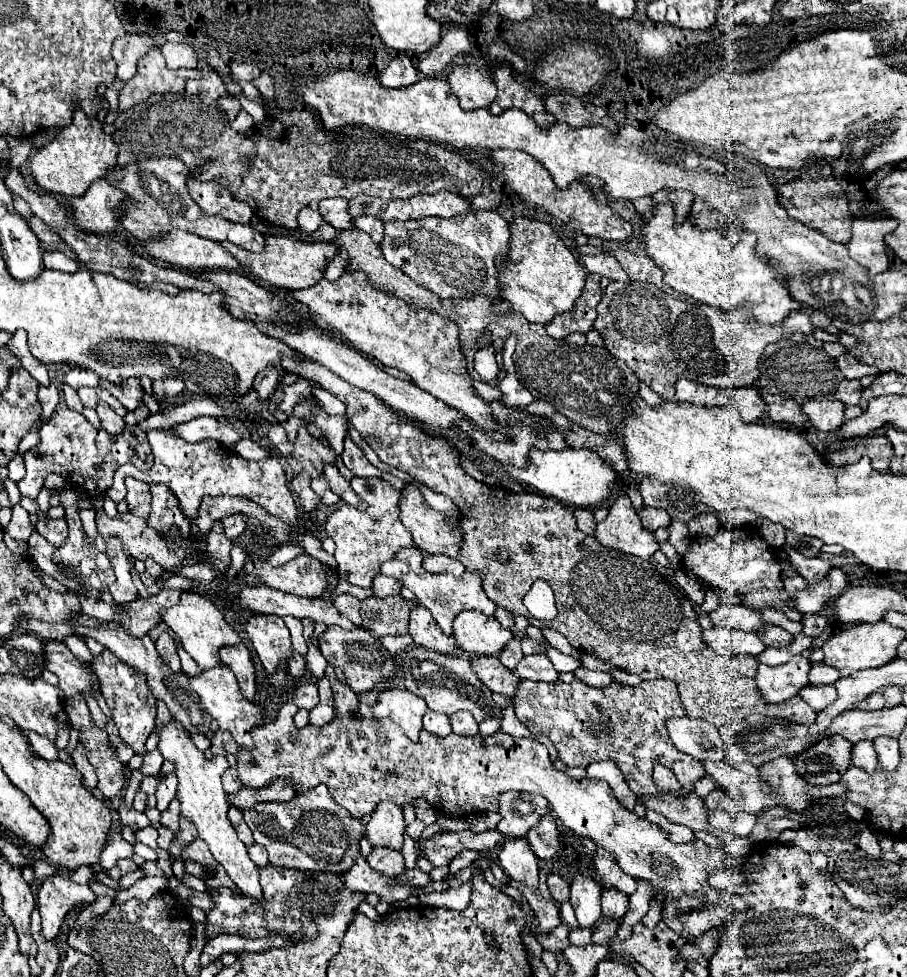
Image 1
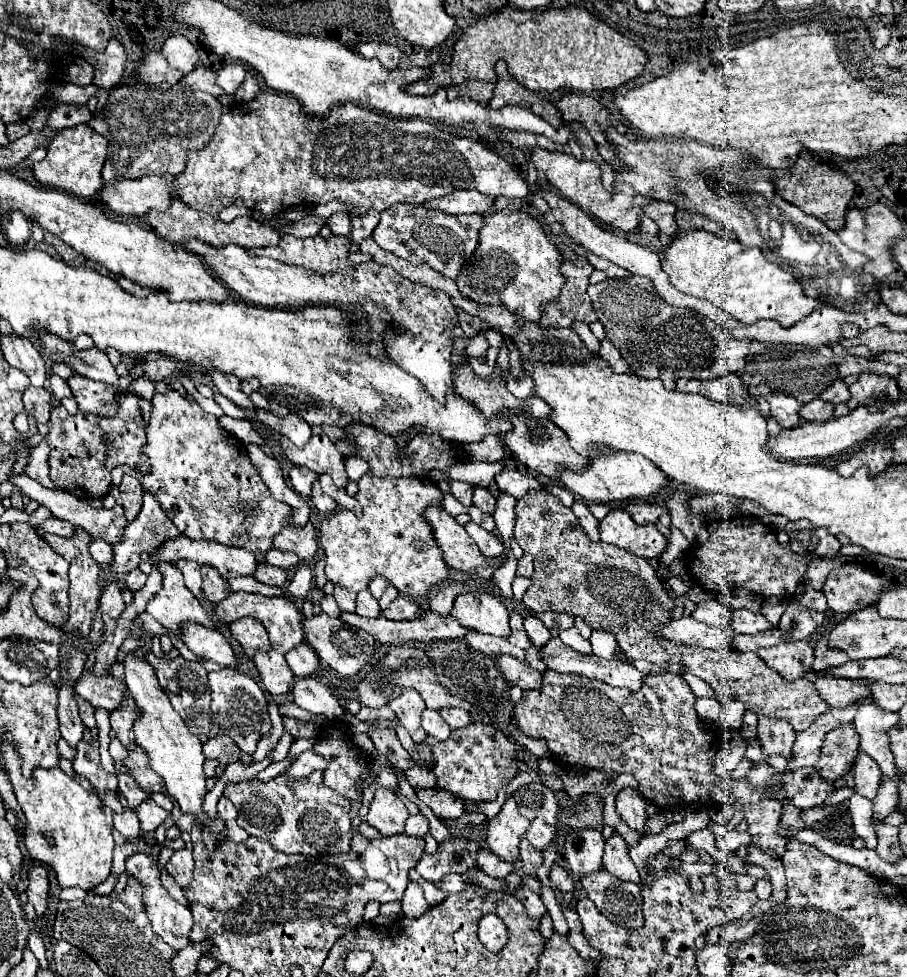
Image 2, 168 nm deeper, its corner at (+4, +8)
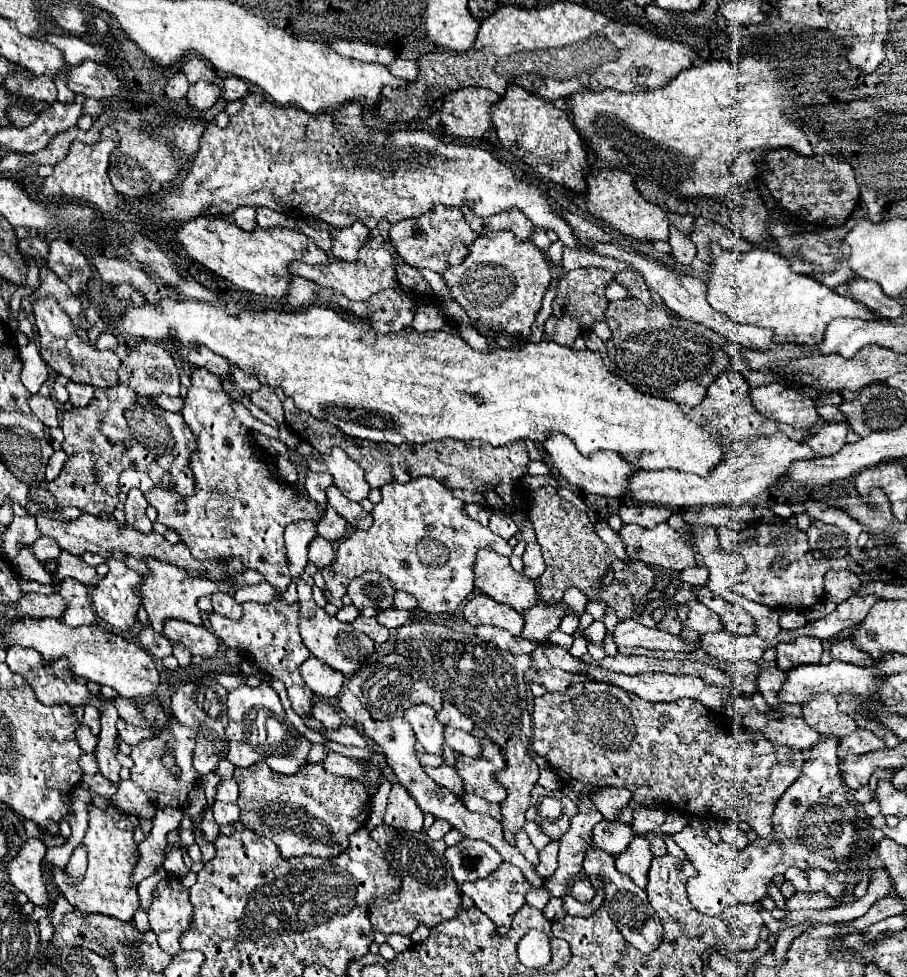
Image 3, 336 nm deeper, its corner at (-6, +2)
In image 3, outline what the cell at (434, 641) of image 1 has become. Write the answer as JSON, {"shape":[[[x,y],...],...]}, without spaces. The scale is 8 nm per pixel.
{"shape":[[[387,608],[387,610],[381,610],[375,618],[377,618],[377,622],[383,624],[385,628],[397,630],[399,626],[403,626],[405,622],[411,620],[411,612],[409,612],[409,610],[399,610],[399,608]]]}

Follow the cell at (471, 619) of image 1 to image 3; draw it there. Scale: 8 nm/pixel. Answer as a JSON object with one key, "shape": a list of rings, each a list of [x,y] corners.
{"shape":[[[477,594],[477,596],[469,598],[463,608],[463,614],[471,626],[489,624],[489,626],[509,630],[513,636],[519,636],[523,630],[523,614],[515,612],[513,608],[509,608],[505,604],[495,602],[487,594]]]}

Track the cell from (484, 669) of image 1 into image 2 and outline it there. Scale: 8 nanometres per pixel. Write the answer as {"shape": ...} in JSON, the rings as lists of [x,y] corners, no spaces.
{"shape":[[[499,656],[497,658],[497,668],[499,668],[501,676],[507,682],[519,686],[521,690],[531,690],[531,688],[539,688],[541,686],[541,672],[521,664],[513,656]]]}

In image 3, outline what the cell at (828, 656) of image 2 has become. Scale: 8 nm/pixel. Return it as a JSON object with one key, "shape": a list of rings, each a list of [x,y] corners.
{"shape":[[[851,638],[835,642],[831,648],[831,658],[841,662],[851,662],[855,666],[871,666],[875,662],[871,654],[863,654],[863,650],[855,650],[855,644]]]}

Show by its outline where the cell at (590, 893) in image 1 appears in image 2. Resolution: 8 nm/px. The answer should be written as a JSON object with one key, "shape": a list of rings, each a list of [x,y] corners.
{"shape":[[[583,828],[565,840],[565,858],[571,868],[571,876],[581,880],[593,872],[599,872],[605,840],[597,828]]]}

